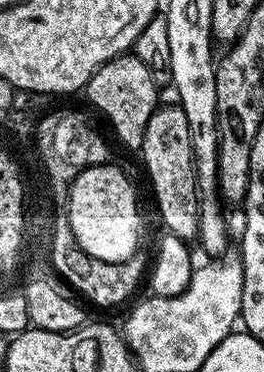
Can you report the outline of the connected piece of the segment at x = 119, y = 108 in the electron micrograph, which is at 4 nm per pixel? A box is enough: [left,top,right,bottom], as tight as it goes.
[84,52,159,152]

